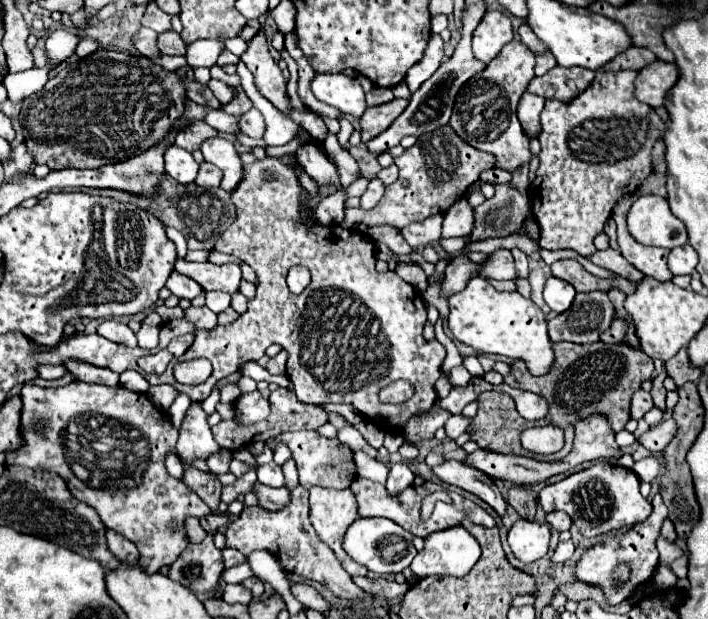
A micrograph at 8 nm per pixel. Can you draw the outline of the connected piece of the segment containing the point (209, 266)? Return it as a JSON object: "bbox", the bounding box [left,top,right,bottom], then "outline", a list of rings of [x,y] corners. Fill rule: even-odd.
{"bbox":[176,260,242,292],"outline":[[[178,260],[176,272],[196,280],[204,290],[222,290],[222,292],[236,292],[242,280],[238,264],[212,264],[212,262],[188,262]]]}

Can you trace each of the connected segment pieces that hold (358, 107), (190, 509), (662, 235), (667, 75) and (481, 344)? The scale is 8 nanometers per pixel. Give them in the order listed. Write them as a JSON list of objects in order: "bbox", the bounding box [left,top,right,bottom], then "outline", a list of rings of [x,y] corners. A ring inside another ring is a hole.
[{"bbox":[312,74,366,118],"outline":[[[316,74],[312,80],[312,92],[318,100],[336,106],[344,114],[360,118],[366,110],[364,102],[364,90],[356,78],[350,78],[346,74]]]},{"bbox":[6,382,212,574],"outline":[[[70,382],[64,388],[40,388],[36,384],[24,384],[22,392],[22,448],[16,452],[8,452],[6,464],[18,464],[32,470],[48,470],[60,474],[70,492],[90,504],[106,524],[132,540],[140,552],[142,568],[152,574],[158,572],[162,566],[172,564],[184,548],[190,544],[184,532],[184,520],[188,516],[208,516],[212,510],[194,494],[190,492],[182,480],[168,476],[164,468],[164,458],[168,452],[174,452],[178,430],[172,422],[148,400],[146,394],[130,392],[124,386],[110,388],[86,382]],[[110,452],[126,452],[124,458],[114,460]]]},{"bbox":[628,196,688,248],"outline":[[[640,196],[628,212],[628,230],[646,246],[676,248],[688,242],[686,226],[672,214],[662,196]]]},{"bbox":[634,60,676,108],"outline":[[[654,60],[646,64],[646,68],[638,70],[638,76],[634,80],[634,96],[636,100],[656,108],[664,104],[666,92],[672,88],[672,82],[676,82],[676,66],[664,60]]]},{"bbox":[448,278,554,376],"outline":[[[472,278],[466,288],[450,296],[448,302],[448,326],[452,336],[462,344],[484,354],[520,358],[532,374],[540,376],[552,366],[554,354],[546,332],[546,320],[542,310],[530,298],[524,298],[520,292],[498,292],[486,278]]]}]

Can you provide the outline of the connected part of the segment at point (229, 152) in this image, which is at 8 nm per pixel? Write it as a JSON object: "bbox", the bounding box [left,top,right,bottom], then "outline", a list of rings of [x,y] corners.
{"bbox":[200,136,242,192],"outline":[[[216,136],[216,138],[204,140],[200,144],[200,152],[204,154],[206,162],[210,162],[222,170],[224,176],[222,176],[220,188],[224,188],[226,192],[236,188],[236,184],[240,182],[240,176],[242,176],[242,162],[240,162],[238,152],[234,150],[232,142]]]}

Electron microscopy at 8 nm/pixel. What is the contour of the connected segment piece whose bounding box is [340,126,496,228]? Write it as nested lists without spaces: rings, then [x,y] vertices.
[[[442,126],[430,136],[430,140],[418,140],[412,148],[404,150],[404,154],[394,160],[394,164],[400,168],[400,176],[396,182],[386,186],[382,200],[372,210],[346,208],[346,218],[340,222],[340,226],[352,228],[354,224],[390,224],[396,228],[406,228],[414,222],[424,222],[434,214],[444,214],[480,178],[480,172],[494,168],[496,156],[476,150],[450,126]]]

